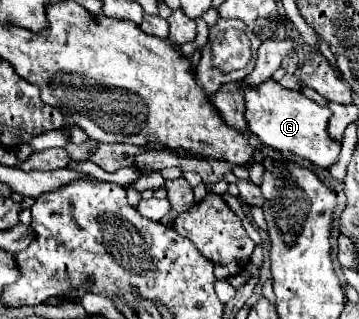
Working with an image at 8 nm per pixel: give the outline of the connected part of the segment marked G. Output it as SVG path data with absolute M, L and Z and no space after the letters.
M272 79L262 83L260 87L242 85L242 93L246 101L248 129L258 135L266 147L272 147L280 153L292 153L300 159L308 159L320 169L330 169L338 161L340 143L328 133L328 119L332 115L328 107L320 107L298 91L288 91Z

